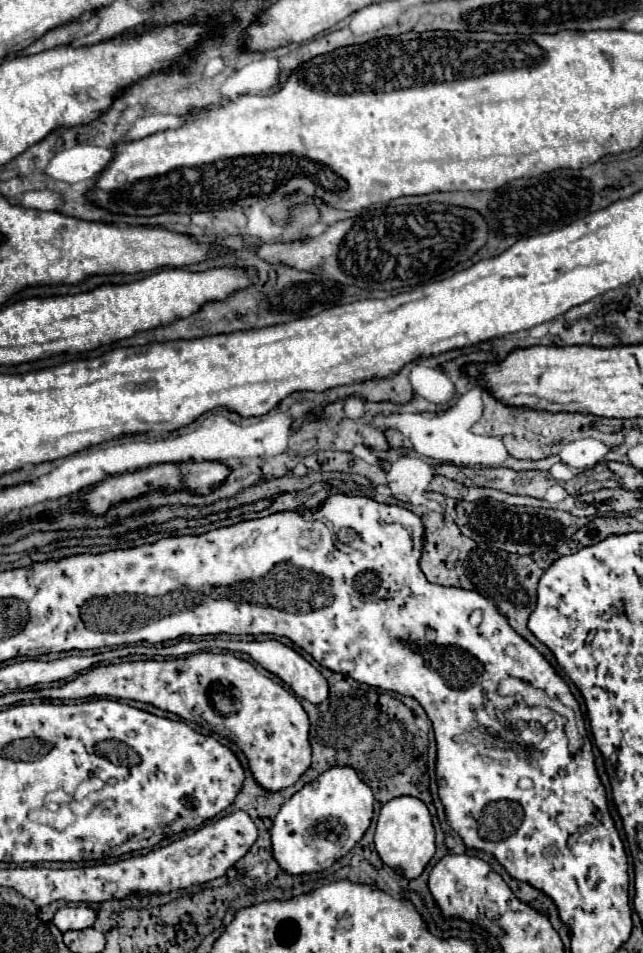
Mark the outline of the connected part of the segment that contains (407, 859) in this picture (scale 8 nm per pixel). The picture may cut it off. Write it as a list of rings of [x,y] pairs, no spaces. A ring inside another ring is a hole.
[[[396,797],[396,799],[388,801],[380,809],[380,815],[378,815],[374,845],[376,845],[376,851],[378,851],[380,859],[384,861],[384,865],[388,865],[390,869],[396,869],[406,879],[420,877],[436,853],[432,817],[430,817],[430,811],[426,809],[426,805],[416,797]]]

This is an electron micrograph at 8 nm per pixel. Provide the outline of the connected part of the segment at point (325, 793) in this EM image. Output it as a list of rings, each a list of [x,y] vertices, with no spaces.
[[[332,767],[312,783],[304,785],[278,811],[270,829],[272,853],[278,867],[292,875],[318,873],[348,855],[362,839],[372,821],[372,789],[358,779],[352,767]]]

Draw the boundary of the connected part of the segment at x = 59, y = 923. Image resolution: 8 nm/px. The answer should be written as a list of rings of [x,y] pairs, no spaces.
[[[62,907],[54,915],[54,925],[66,933],[72,929],[86,929],[92,927],[94,923],[94,913],[86,907]]]

